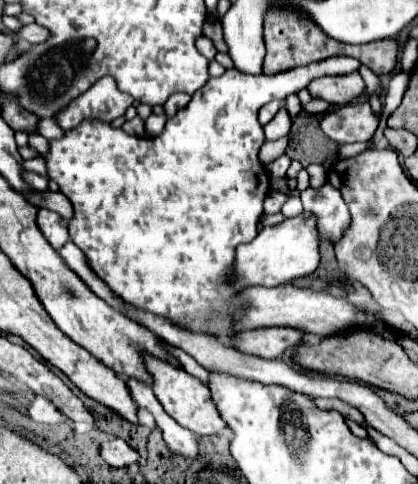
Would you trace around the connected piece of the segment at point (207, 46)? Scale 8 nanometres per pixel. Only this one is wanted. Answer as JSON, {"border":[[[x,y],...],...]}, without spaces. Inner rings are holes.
{"border":[[[199,35],[199,37],[197,37],[197,41],[195,41],[195,45],[197,45],[197,51],[199,51],[203,57],[207,57],[209,61],[213,61],[213,59],[215,59],[217,49],[213,47],[213,41],[211,41],[209,37]]]}

